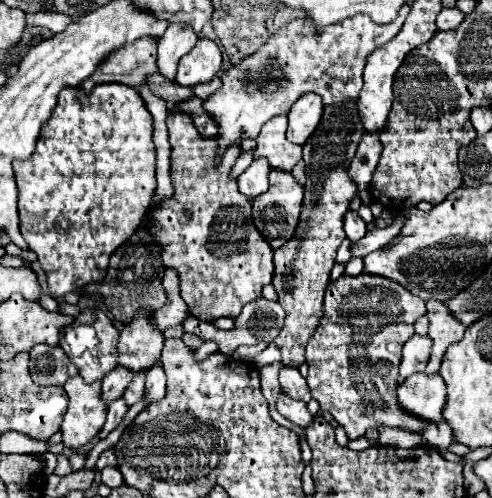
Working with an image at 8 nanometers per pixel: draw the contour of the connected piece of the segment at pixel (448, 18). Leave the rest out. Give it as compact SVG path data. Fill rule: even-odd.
M443 8L437 16L437 30L453 30L463 22L463 12L459 8Z

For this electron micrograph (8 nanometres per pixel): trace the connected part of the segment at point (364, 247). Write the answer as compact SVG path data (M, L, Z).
M399 214L397 220L389 228L385 228L385 230L375 228L375 230L367 232L365 238L361 238L359 242L353 242L351 244L351 256L367 256L369 252L387 246L399 234L401 224L403 224L403 214Z

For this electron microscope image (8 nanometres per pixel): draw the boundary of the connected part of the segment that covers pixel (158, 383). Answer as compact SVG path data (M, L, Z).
M161 362L153 364L147 372L147 386L145 386L145 396L149 402L161 400L165 394L165 372Z

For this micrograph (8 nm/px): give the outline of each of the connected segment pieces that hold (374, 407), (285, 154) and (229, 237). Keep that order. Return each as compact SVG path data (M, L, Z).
M367 273L353 276L353 278L341 276L327 286L323 318L305 350L305 358L309 364L307 384L311 390L311 396L319 402L321 412L329 412L345 428L349 440L357 440L369 428L379 428L379 426L403 428L403 430L421 434L423 428L429 424L427 420L423 422L423 418L417 418L399 406L397 394L395 394L397 382L393 386L385 386L385 384L377 386L375 384L375 378L383 378L383 372L379 372L379 368L377 368L379 364L387 362L387 368L391 368L391 370L395 370L399 366L401 348L415 334L415 328L413 328L415 320L426 313L426 302L413 296L401 284L381 276Z
M287 116L271 118L257 136L255 156L265 156L271 168L281 168L291 172L291 168L301 160L301 146L285 138Z
M181 110L167 112L167 128L171 142L171 184L173 196L147 210L145 230L155 238L161 248L163 268L175 268L179 274L181 298L189 306L189 312L199 320L213 322L219 316L237 318L241 308L261 298L261 288L271 284L273 278L273 248L255 228L251 218L251 200L237 188L237 180L231 178L231 168L241 156L241 144L231 144L219 152L219 136L203 136L193 124L193 116Z

